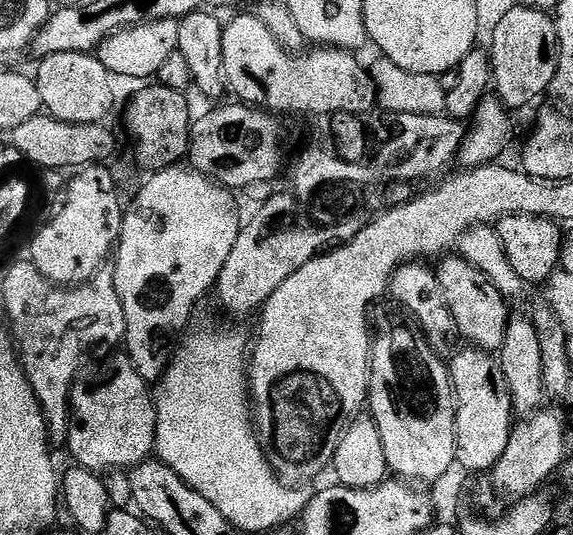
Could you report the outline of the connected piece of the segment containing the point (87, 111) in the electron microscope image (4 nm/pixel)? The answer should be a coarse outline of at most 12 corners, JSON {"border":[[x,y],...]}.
{"border":[[88,53],[37,62],[42,108],[97,125],[114,105],[112,75]]}

